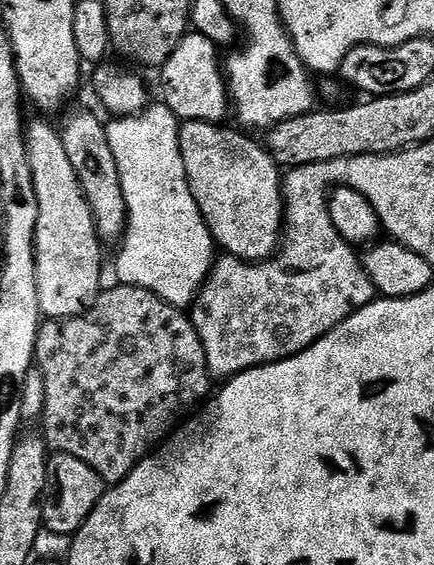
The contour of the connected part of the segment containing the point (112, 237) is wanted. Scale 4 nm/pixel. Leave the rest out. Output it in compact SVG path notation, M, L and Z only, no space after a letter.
M71 109L63 114L64 122L58 125L62 147L66 147L66 156L78 175L84 198L92 208L101 242L119 242L128 228L128 208L122 195L122 179L118 179L118 163L114 163L114 151L110 151L107 124L103 120L100 122L88 109Z

